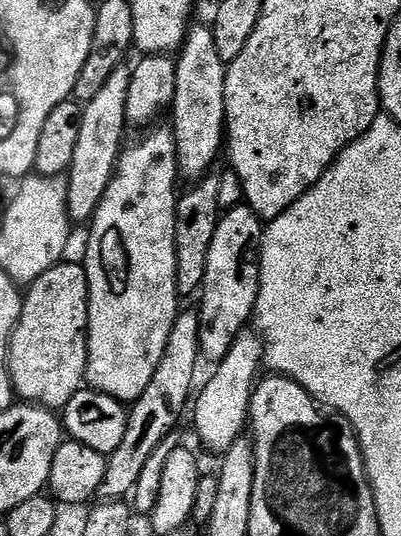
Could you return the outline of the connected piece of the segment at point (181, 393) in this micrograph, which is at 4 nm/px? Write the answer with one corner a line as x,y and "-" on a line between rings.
194,309
183,310
173,323
164,355
152,375
152,382
148,383
144,394
129,406
124,439
120,442
120,447
116,447
116,451
109,454
106,462
106,478
100,490
103,498
125,498
140,479
140,471
144,471
149,461
155,460
154,452
161,447
162,440
177,427
182,412
187,412
200,356
198,312

